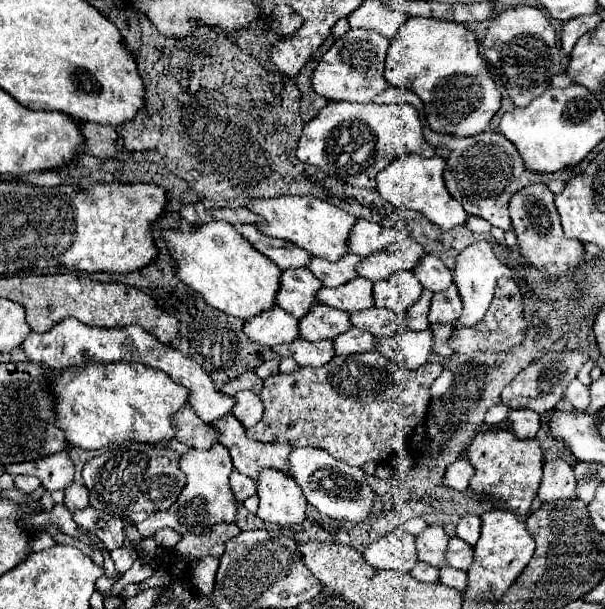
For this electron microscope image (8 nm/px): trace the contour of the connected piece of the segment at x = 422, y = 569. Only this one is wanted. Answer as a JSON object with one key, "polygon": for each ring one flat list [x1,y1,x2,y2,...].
{"polygon":[[417,562,417,566,411,570,411,576,421,582,439,582,439,570,425,562]]}

